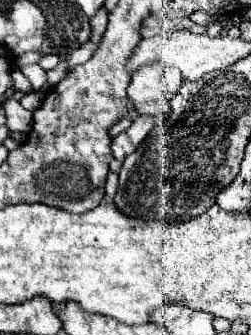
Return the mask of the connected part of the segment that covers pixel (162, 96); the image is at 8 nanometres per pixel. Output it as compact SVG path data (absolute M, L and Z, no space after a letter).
M164 63L140 67L128 85L128 99L140 115L162 115L170 107L170 99L182 87L180 71Z

